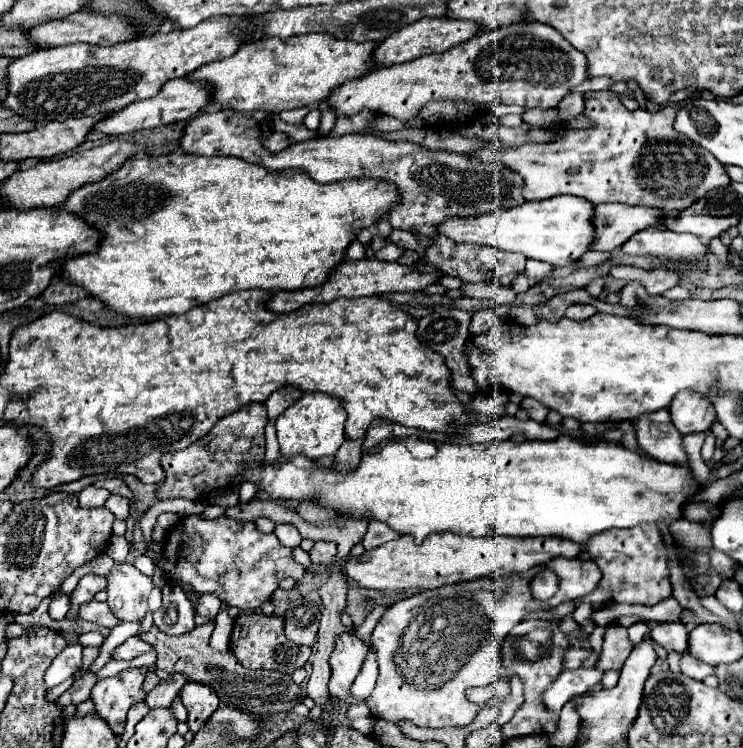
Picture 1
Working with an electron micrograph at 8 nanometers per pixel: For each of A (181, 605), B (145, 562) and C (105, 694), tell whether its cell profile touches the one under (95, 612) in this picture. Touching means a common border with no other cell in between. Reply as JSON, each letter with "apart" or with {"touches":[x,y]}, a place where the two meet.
{"A":"apart","B":"apart","C":"apart"}

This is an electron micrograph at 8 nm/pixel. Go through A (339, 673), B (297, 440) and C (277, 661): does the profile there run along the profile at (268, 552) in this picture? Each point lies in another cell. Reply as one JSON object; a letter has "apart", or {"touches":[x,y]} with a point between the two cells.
{"A":"apart","B":"apart","C":{"touches":[250,610]}}

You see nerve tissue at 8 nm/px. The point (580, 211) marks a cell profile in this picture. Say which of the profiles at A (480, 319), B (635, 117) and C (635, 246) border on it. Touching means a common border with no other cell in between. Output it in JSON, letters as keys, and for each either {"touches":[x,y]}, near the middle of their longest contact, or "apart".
{"A":"apart","B":{"touches":[560,195]},"C":"apart"}

